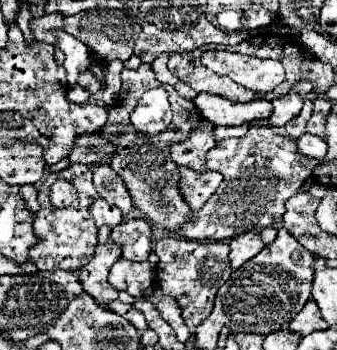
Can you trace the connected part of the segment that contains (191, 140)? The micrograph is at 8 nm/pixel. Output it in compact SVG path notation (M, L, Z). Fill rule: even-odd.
M200 121L198 127L182 141L170 143L170 155L176 161L176 165L190 167L194 171L206 171L206 151L214 147L214 123Z

